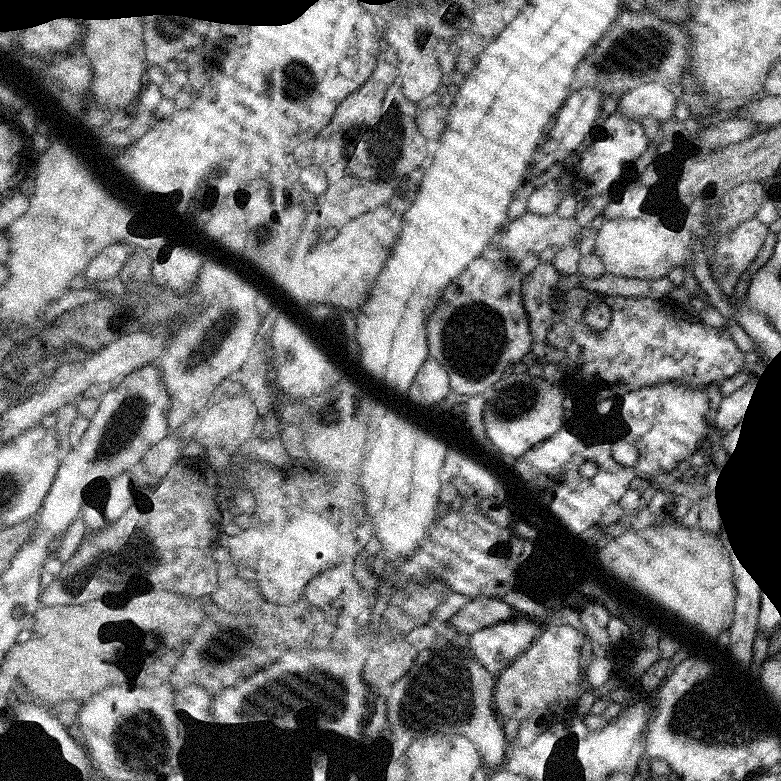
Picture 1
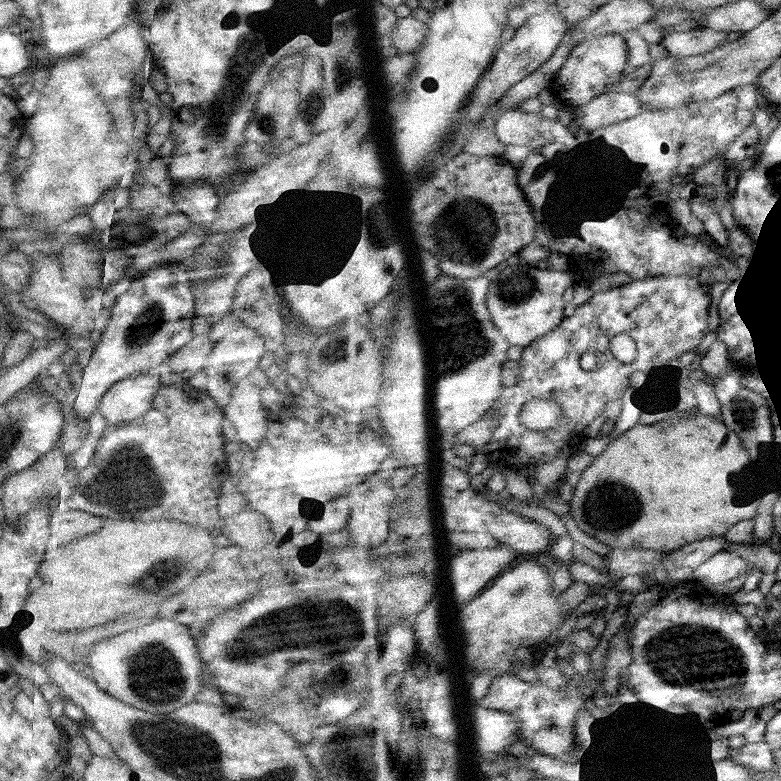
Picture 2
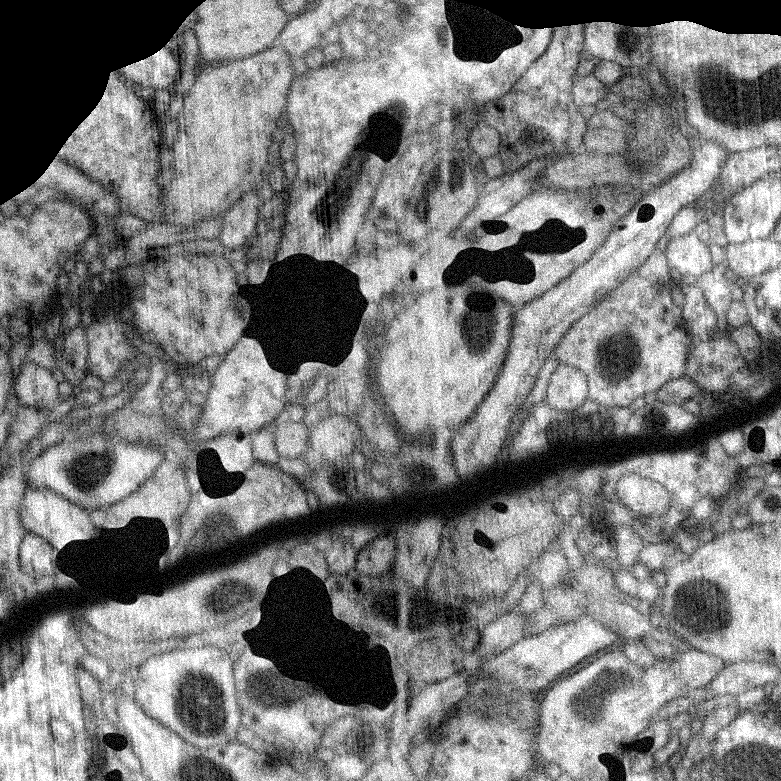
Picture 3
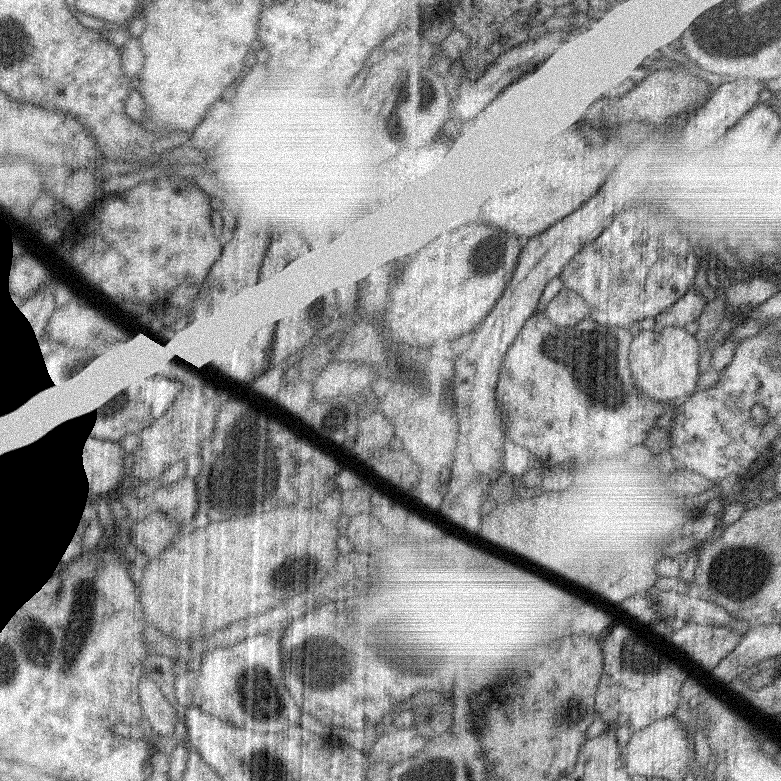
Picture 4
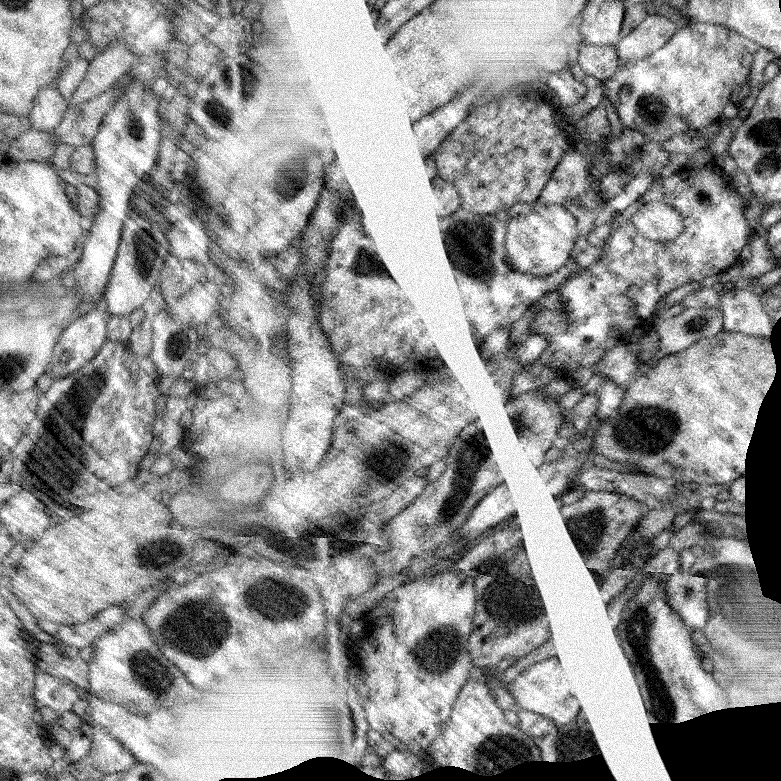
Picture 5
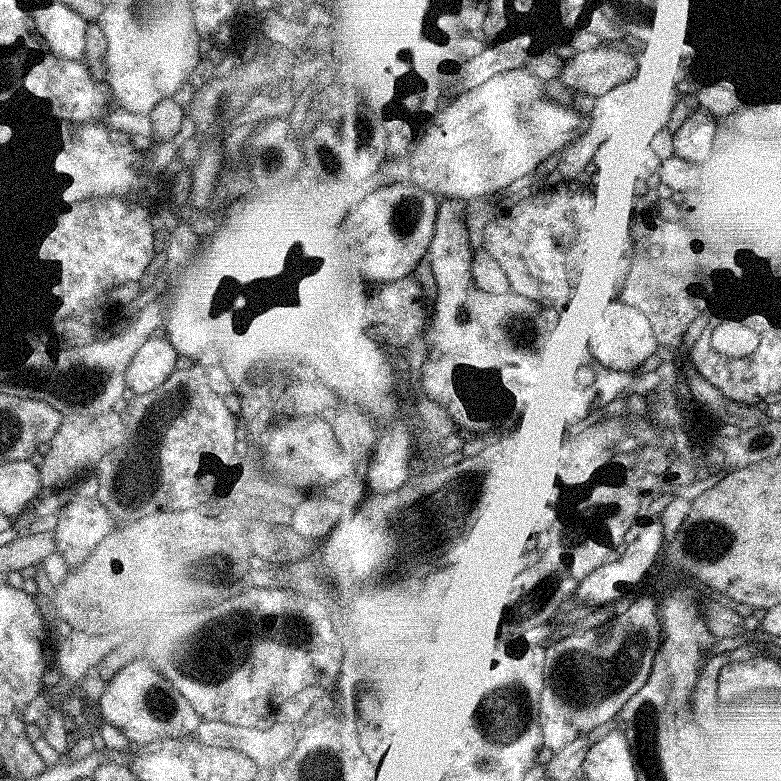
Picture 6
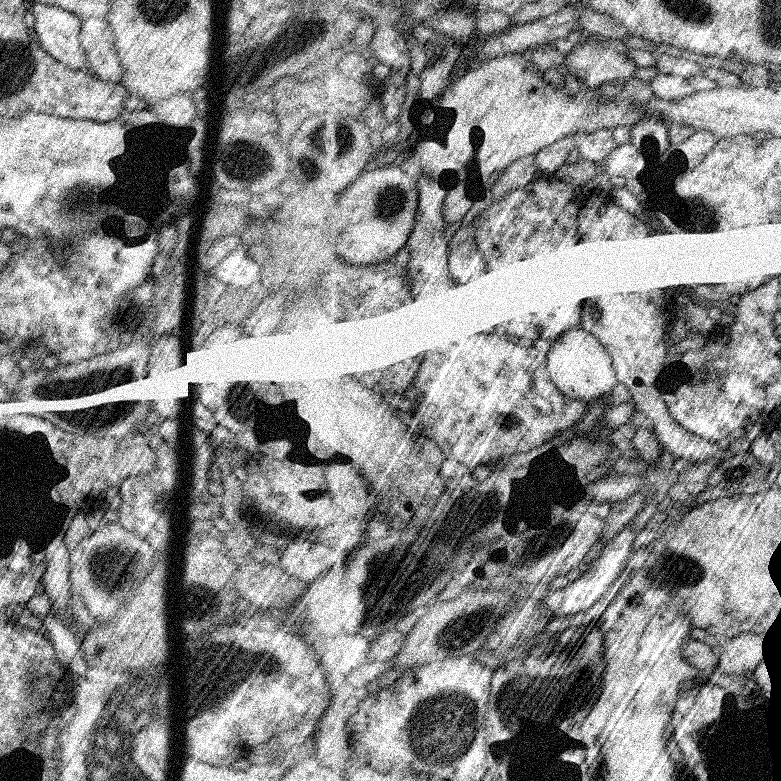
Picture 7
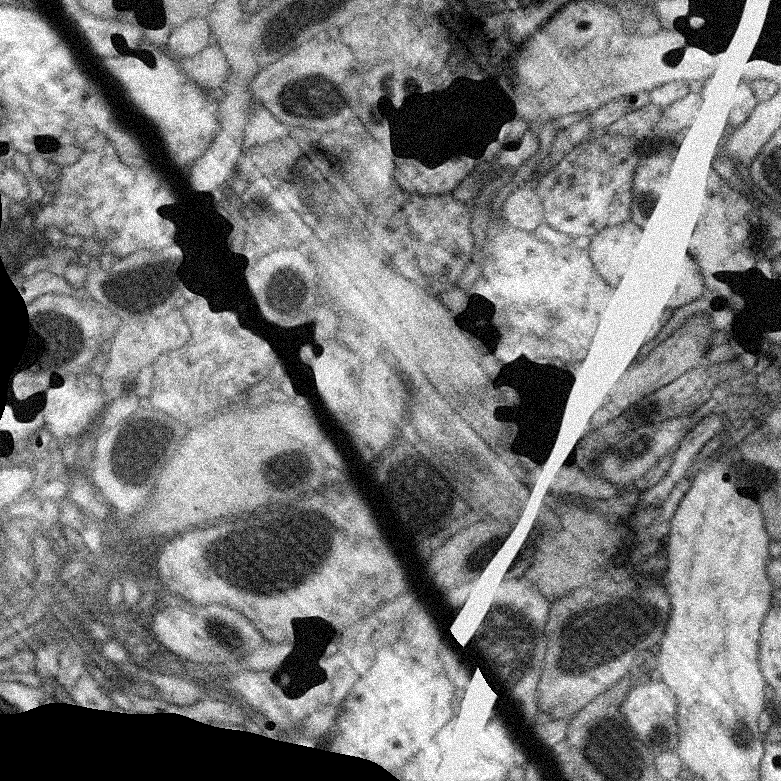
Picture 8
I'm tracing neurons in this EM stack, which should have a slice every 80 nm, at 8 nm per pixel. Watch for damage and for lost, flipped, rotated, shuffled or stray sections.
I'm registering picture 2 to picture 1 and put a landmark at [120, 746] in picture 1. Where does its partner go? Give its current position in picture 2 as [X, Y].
[127, 677]

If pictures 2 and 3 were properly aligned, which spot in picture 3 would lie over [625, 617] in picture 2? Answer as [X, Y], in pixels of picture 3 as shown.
[701, 724]

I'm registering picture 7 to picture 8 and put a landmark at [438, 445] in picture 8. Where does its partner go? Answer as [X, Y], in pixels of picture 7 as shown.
[403, 542]

